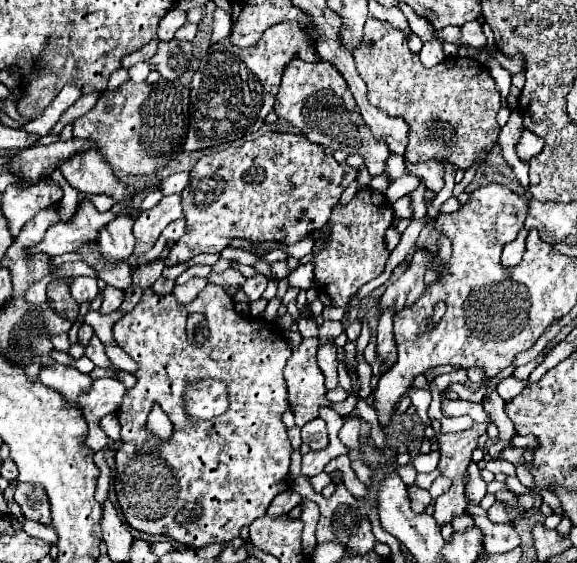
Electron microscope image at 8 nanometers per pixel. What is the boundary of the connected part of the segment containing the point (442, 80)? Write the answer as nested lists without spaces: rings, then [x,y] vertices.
[[[368,17],[364,25],[364,37],[354,49],[354,59],[358,73],[368,85],[370,103],[408,123],[410,143],[404,155],[410,163],[436,159],[448,161],[458,169],[470,169],[482,153],[494,147],[500,133],[496,115],[502,103],[486,65],[476,59],[446,57],[442,63],[426,69],[418,55],[410,51],[404,33],[374,17]]]

